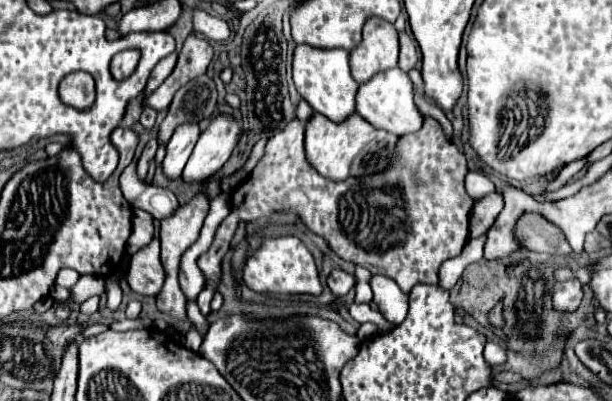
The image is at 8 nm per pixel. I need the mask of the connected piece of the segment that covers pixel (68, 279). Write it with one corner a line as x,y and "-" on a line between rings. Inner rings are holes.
61,269
59,275
57,275
57,279
55,279
55,285
61,285
61,287
69,289
69,287
73,287
73,283
77,283
77,279
79,279
77,271
73,271
73,269

